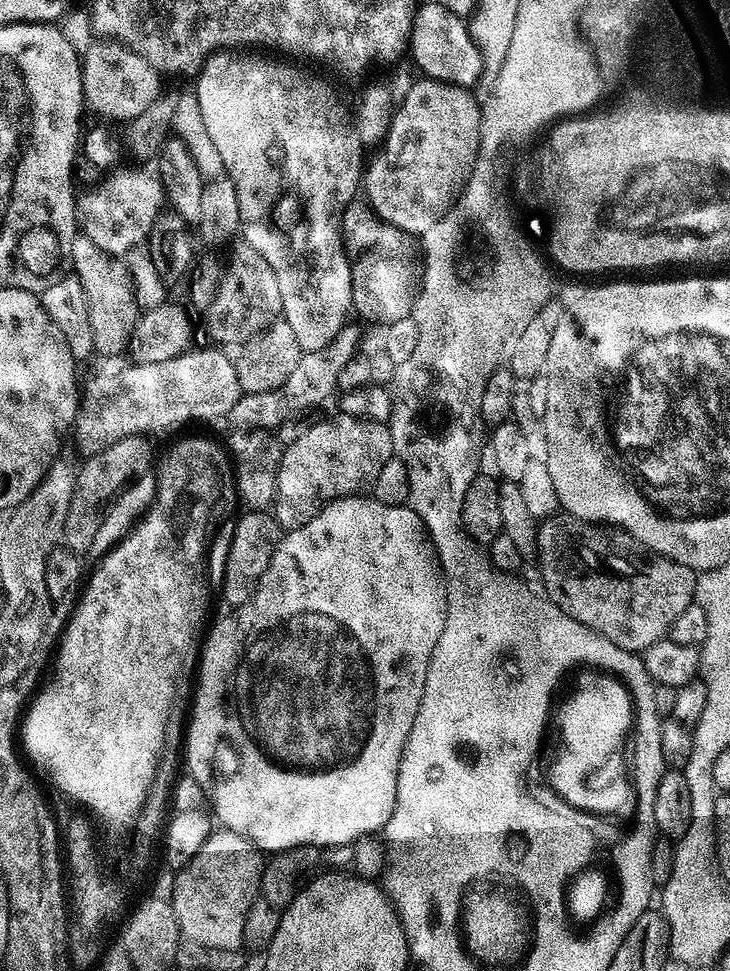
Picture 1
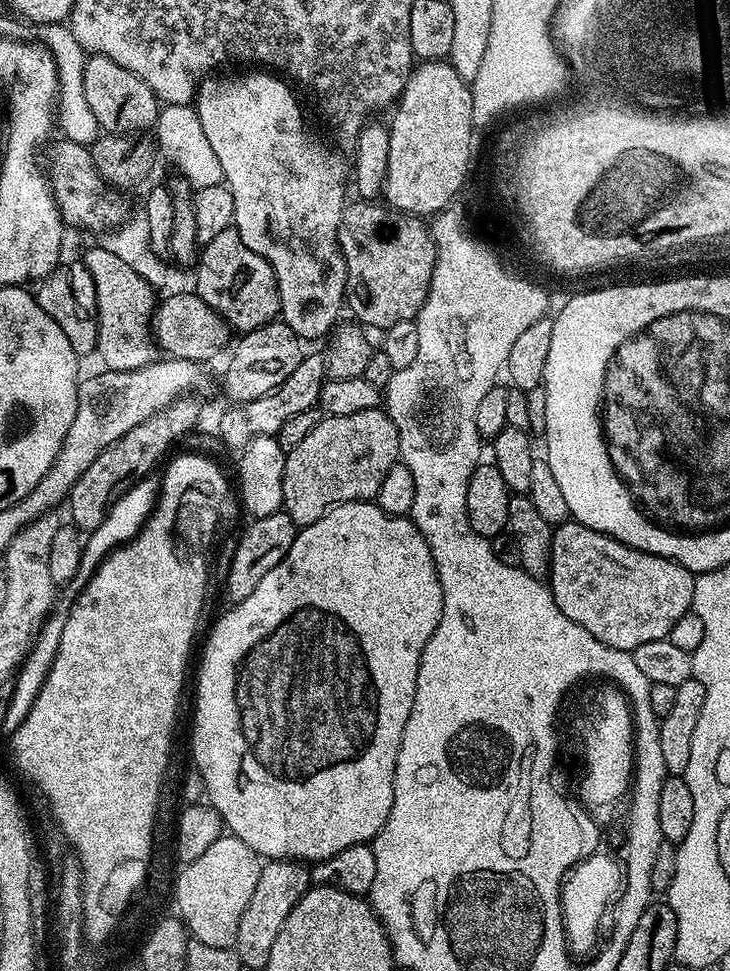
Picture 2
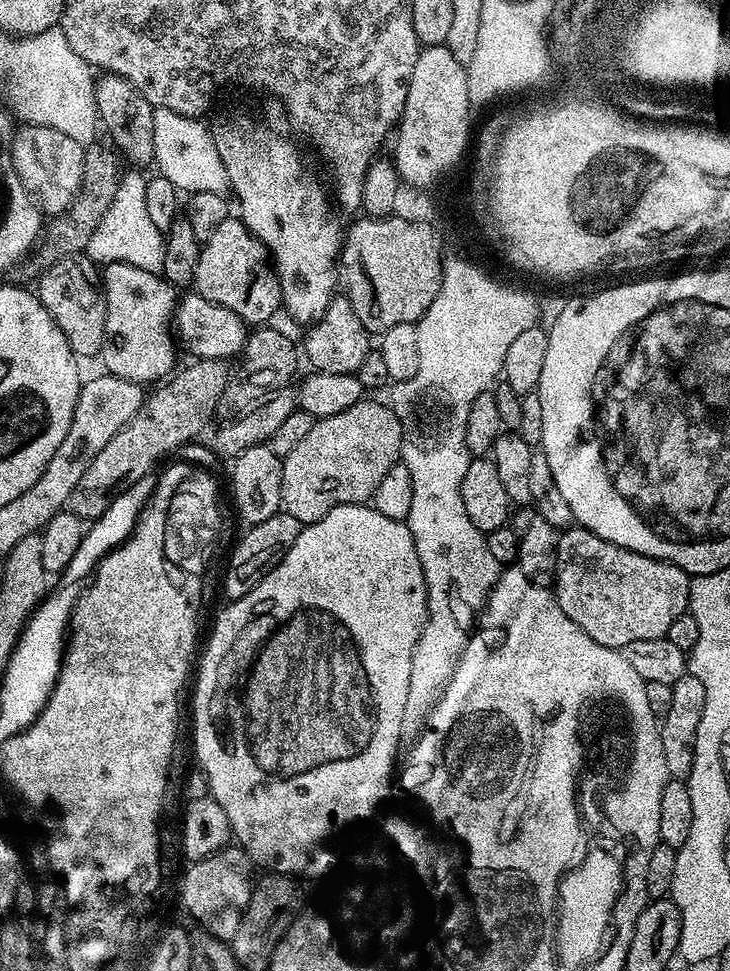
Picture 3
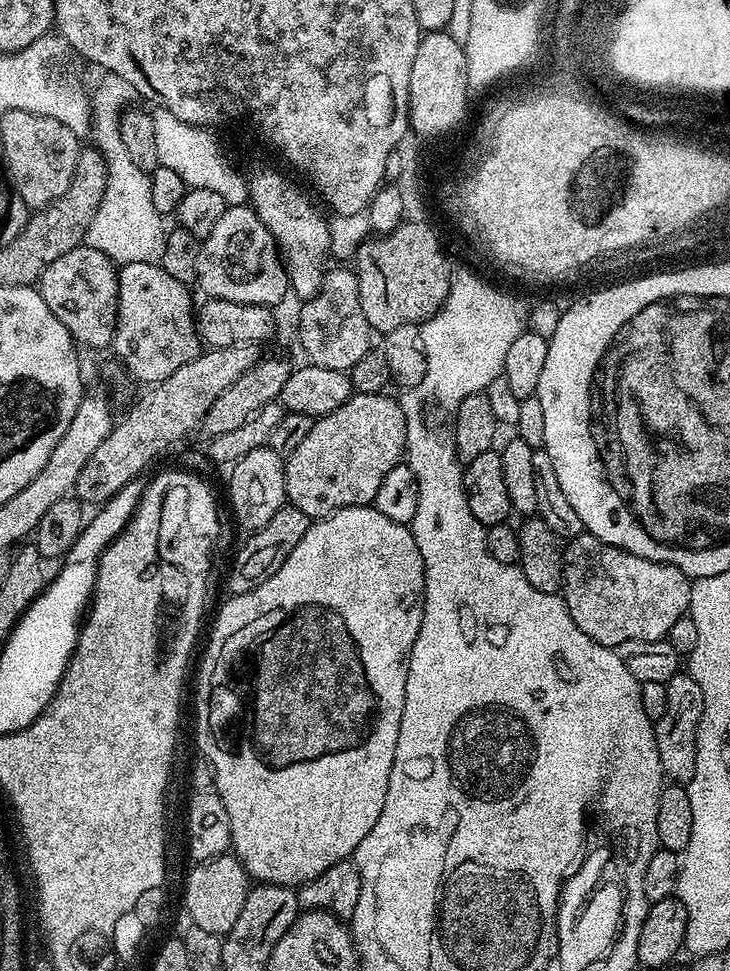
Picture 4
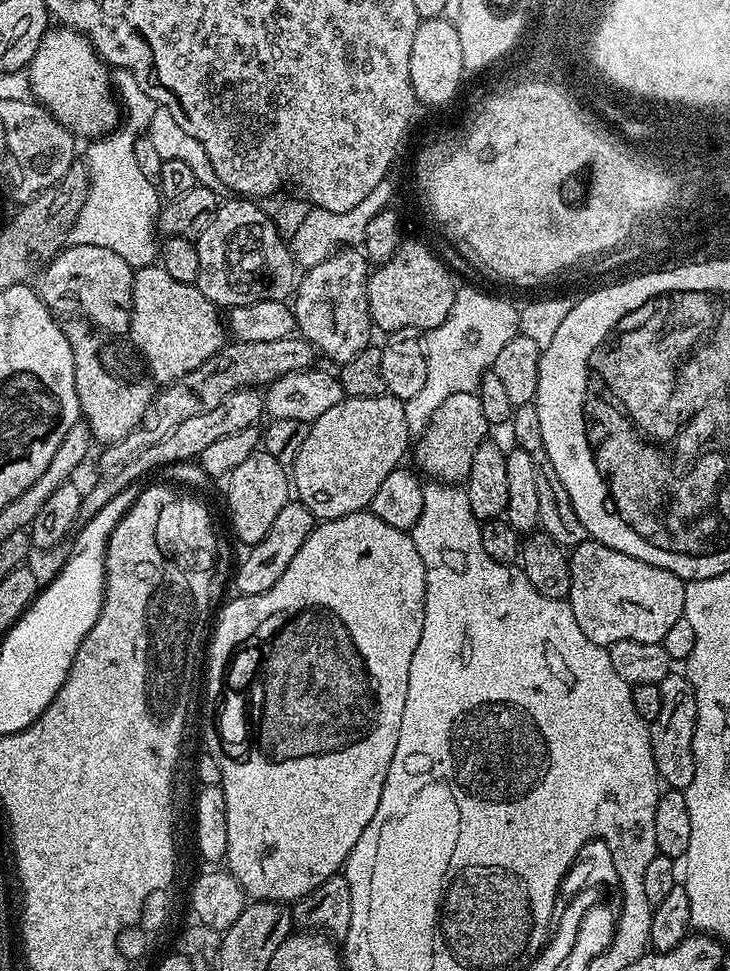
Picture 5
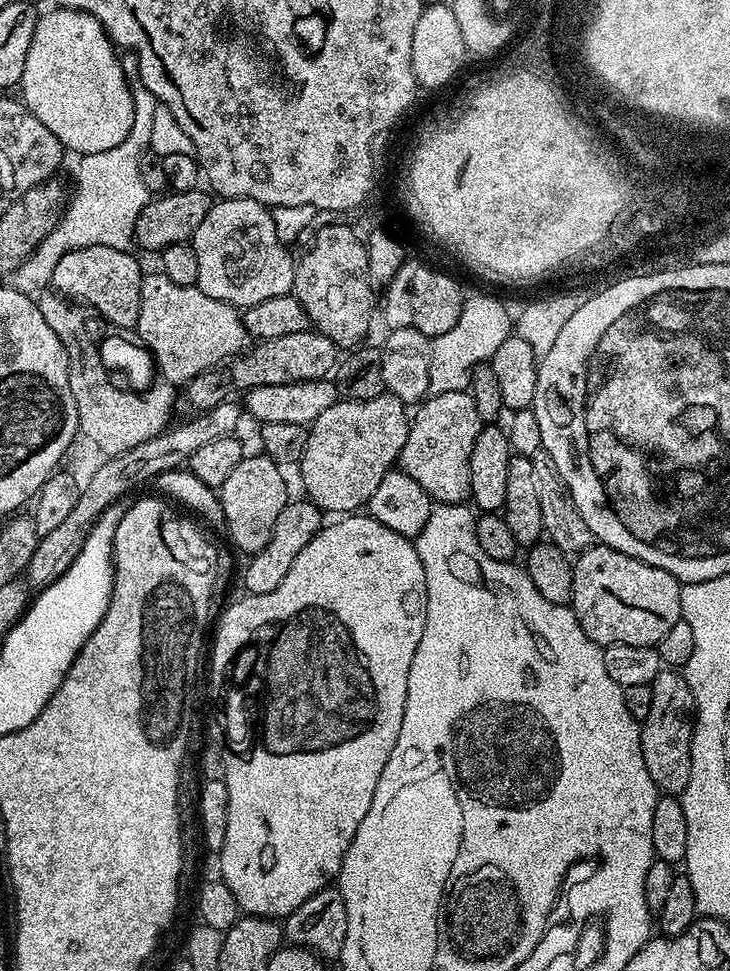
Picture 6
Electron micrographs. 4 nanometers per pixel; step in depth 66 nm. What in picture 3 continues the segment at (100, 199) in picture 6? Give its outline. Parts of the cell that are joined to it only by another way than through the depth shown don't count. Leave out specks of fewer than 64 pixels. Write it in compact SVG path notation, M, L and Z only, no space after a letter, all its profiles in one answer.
M130 171L121 175L114 200L110 202L106 214L102 214L102 222L98 222L94 234L90 234L86 255L100 266L126 262L130 266L139 266L141 270L163 273L165 233L154 226L146 210L145 177L139 171Z

